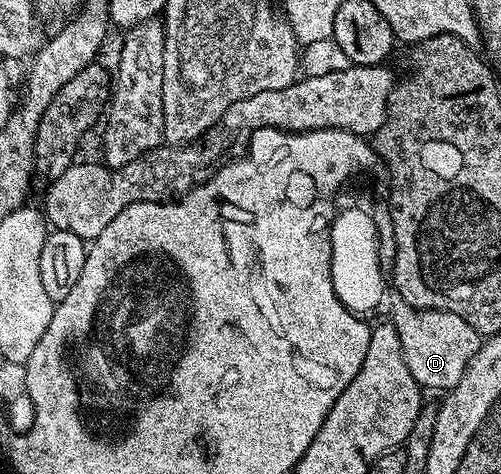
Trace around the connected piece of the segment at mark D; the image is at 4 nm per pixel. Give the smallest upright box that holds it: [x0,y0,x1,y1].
[392,303,483,390]

